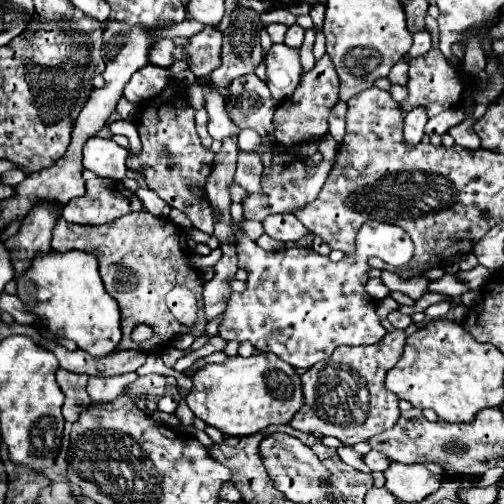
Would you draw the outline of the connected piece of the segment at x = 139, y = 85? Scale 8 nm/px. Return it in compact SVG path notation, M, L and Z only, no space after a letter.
M145 65L145 67L141 67L141 71L133 73L131 81L123 89L123 95L127 101L143 105L143 103L155 99L157 95L161 95L163 89L169 85L169 81L171 81L169 69Z

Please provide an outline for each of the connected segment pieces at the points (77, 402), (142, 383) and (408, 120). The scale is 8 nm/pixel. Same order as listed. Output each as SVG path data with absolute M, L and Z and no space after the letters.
M57 369L57 383L61 387L61 391L65 393L65 405L63 405L63 417L69 423L75 423L77 417L81 415L81 411L85 411L91 403L85 385L87 385L87 375L79 375L79 373L69 373L65 369Z
M145 375L139 377L137 383L131 383L125 393L137 401L141 395L163 395L165 393L165 377L163 375Z
M421 107L405 113L405 125L403 125L403 139L407 145L417 145L423 139L423 127L427 123L427 115L425 111L421 111Z

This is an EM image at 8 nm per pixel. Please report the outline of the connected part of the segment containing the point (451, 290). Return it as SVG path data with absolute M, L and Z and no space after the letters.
M443 275L441 279L437 281L431 281L427 285L427 291L429 293L443 293L443 295L451 295L451 297L459 297L463 295L465 291L469 291L469 287L465 283L461 283L457 279L457 275Z

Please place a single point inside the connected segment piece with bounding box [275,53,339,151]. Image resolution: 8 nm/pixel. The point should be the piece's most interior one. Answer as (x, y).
(308, 108)

